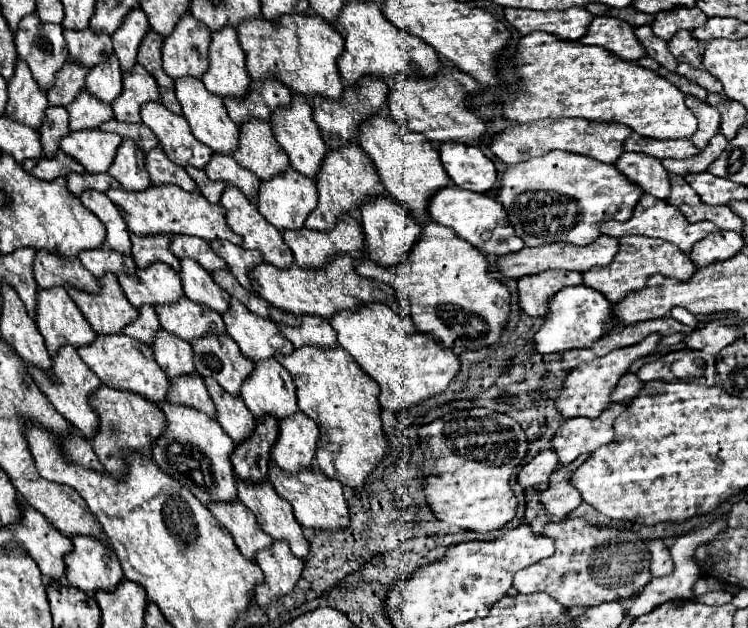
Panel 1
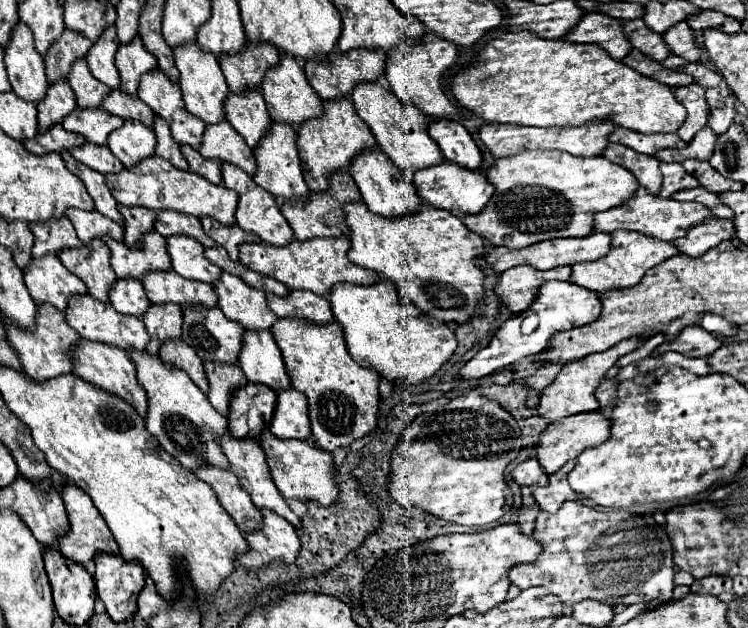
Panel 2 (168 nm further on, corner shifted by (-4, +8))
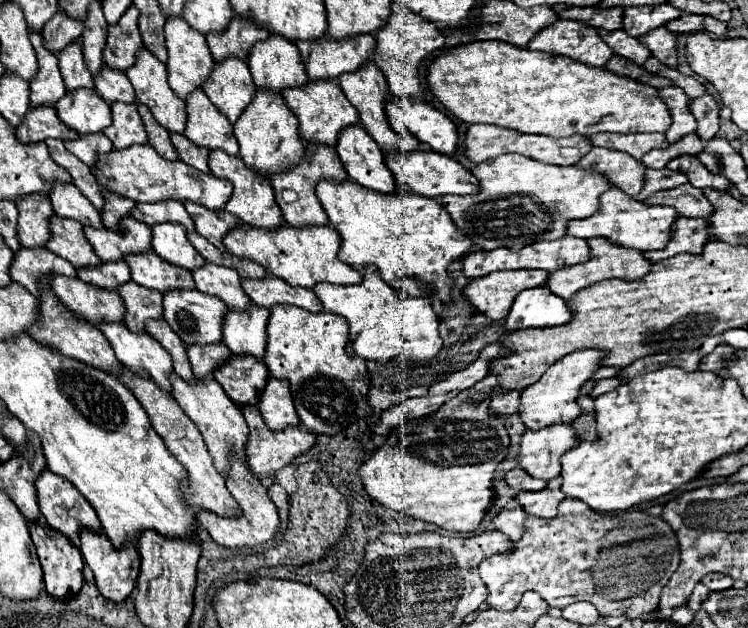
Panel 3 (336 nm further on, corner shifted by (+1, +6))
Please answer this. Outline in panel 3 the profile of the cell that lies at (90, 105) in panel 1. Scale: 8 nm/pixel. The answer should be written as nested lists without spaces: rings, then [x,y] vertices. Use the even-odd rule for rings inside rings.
[[[72,43],[70,47],[66,47],[66,51],[58,55],[58,63],[60,63],[60,73],[68,91],[94,89],[94,77],[86,71],[80,43]]]

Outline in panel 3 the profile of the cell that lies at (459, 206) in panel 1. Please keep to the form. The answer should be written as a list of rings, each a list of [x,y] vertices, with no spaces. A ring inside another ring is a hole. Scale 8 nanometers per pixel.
[[[414,151],[414,155],[394,155],[394,159],[386,157],[388,169],[390,169],[396,185],[422,197],[442,197],[442,195],[476,195],[480,191],[478,179],[464,169],[456,159],[448,155],[438,155],[434,151]]]

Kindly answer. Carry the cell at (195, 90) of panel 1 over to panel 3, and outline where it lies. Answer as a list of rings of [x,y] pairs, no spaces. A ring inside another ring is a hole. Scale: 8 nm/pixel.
[[[168,19],[164,25],[164,35],[166,35],[166,49],[168,49],[168,63],[166,63],[168,85],[178,97],[186,99],[192,91],[200,89],[208,81],[214,69],[214,59],[206,45],[206,37],[198,35],[198,31],[194,31],[184,19]]]

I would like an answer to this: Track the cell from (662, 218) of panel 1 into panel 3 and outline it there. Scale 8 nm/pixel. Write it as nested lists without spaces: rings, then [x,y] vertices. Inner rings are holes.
[[[610,187],[600,197],[600,209],[596,215],[586,219],[574,219],[568,223],[568,235],[572,237],[606,237],[614,241],[616,245],[640,249],[640,251],[652,251],[652,249],[664,249],[668,241],[672,239],[672,227],[678,219],[678,211],[674,207],[660,207],[660,205],[648,205],[642,201],[636,201],[634,197],[622,193],[618,187]]]

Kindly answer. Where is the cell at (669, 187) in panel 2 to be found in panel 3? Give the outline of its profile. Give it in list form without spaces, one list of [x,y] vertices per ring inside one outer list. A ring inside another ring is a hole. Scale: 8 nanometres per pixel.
[[[648,169],[646,171],[646,183],[644,189],[636,195],[638,201],[646,201],[652,193],[656,191],[666,191],[666,189],[674,189],[682,183],[686,183],[688,177],[682,175],[682,171],[670,171],[670,169]]]

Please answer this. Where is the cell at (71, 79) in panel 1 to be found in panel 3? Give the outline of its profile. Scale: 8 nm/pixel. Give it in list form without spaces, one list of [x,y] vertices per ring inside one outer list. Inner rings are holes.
[[[58,11],[58,15],[54,15],[54,19],[50,19],[50,23],[46,23],[46,27],[42,29],[44,47],[54,55],[58,55],[64,47],[78,41],[82,31],[84,31],[82,21],[70,19],[62,11]]]

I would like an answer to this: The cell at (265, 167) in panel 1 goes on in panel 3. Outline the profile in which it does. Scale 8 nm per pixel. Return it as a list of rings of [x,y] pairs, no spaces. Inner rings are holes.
[[[230,59],[230,63],[216,63],[214,75],[210,75],[210,83],[204,93],[234,125],[242,111],[254,101],[256,93],[248,63],[238,63],[238,59]]]

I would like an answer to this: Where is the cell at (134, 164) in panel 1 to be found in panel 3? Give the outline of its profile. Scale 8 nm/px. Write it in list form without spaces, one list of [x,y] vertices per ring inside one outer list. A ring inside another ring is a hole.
[[[114,103],[112,105],[112,125],[102,131],[112,143],[114,149],[126,149],[136,143],[148,143],[148,135],[142,127],[142,119],[136,107],[128,103]]]

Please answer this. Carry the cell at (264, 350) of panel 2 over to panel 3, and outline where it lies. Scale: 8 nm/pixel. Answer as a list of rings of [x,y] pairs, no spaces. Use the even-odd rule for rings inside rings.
[[[254,305],[254,311],[246,311],[246,315],[238,315],[238,311],[230,311],[230,319],[226,319],[224,345],[232,351],[232,355],[250,355],[258,361],[266,355],[266,325],[270,311]]]

